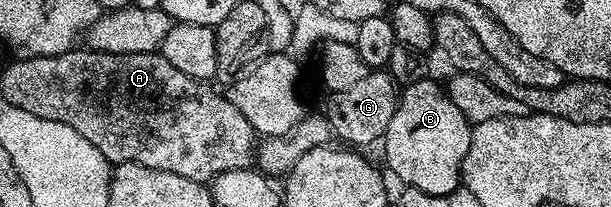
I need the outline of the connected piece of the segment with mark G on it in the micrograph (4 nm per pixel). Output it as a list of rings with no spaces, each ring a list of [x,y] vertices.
[[[368,71],[361,79],[357,79],[357,83],[353,83],[353,87],[332,93],[326,98],[325,116],[331,124],[332,134],[351,147],[371,145],[374,141],[376,144],[387,133],[389,122],[393,120],[393,111],[397,111],[399,95],[400,90],[390,73]]]

